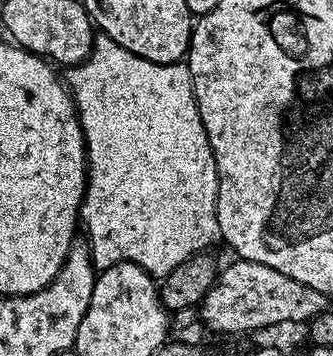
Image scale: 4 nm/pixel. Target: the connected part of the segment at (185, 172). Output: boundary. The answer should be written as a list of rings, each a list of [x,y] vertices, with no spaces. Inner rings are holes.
[[[101,33],[95,34],[90,55],[82,63],[69,68],[68,87],[74,96],[74,107],[78,110],[78,120],[82,126],[82,136],[86,142],[86,195],[82,199],[80,212],[81,222],[86,227],[85,238],[90,248],[90,260],[99,272],[106,271],[117,263],[135,263],[155,277],[174,275],[177,267],[186,264],[188,257],[210,249],[219,242],[218,233],[218,170],[210,142],[204,129],[204,121],[200,121],[200,109],[196,105],[192,73],[185,62],[157,63],[144,57],[136,57],[136,53],[128,53],[124,45],[116,45],[112,37]]]

